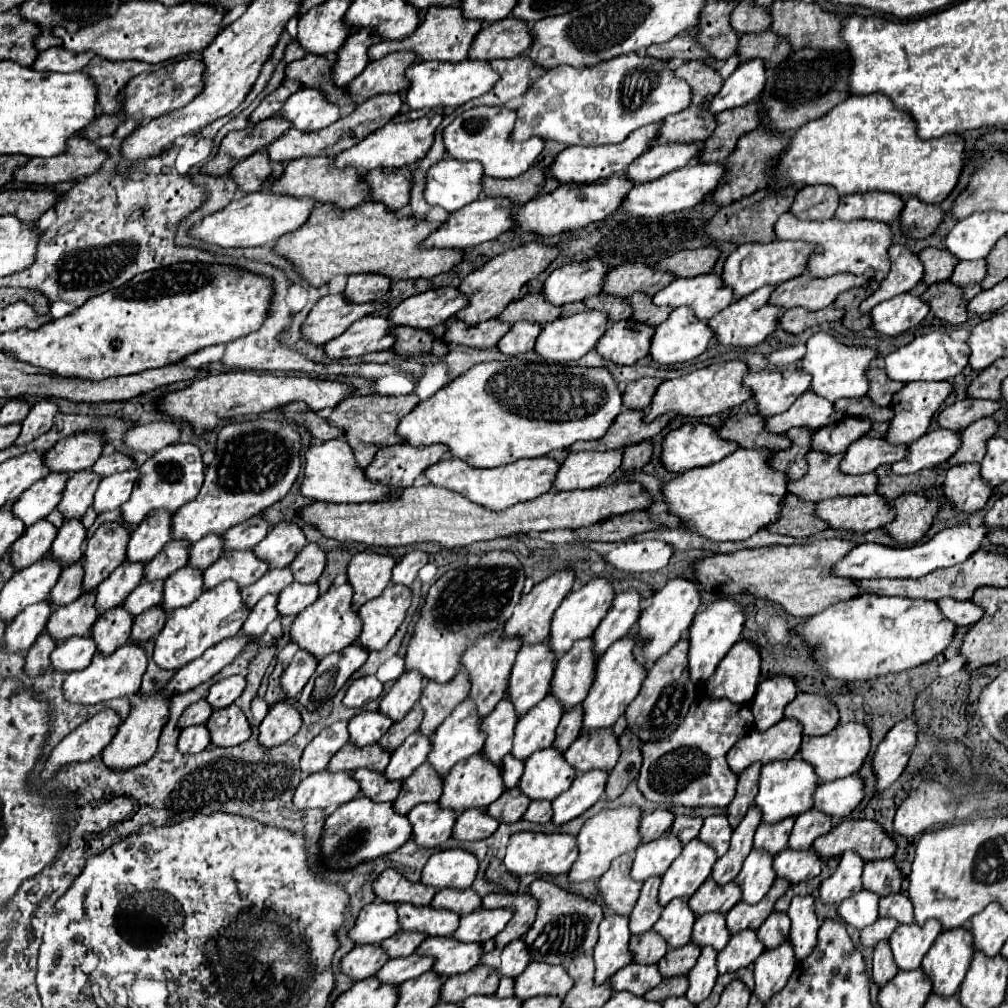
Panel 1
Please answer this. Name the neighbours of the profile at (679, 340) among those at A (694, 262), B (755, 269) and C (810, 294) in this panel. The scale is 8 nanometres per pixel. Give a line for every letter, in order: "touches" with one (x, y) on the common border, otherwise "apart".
A: apart
B: apart
C: apart

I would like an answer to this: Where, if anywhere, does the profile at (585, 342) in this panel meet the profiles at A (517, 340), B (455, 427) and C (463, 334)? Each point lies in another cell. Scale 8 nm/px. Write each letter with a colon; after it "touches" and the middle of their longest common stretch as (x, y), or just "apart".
A: touches (537, 337)
B: touches (558, 363)
C: apart

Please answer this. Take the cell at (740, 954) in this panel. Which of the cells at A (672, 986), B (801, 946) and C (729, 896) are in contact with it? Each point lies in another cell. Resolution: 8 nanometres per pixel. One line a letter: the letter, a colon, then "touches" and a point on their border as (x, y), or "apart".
A: apart
B: apart
C: apart

